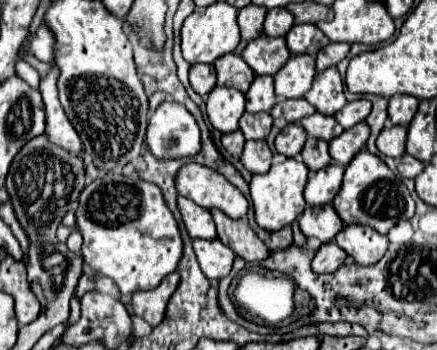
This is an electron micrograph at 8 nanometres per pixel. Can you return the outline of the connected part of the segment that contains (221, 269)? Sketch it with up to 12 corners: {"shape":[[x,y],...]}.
{"shape":[[194,240],[208,280],[230,274],[236,254],[220,240]]}

